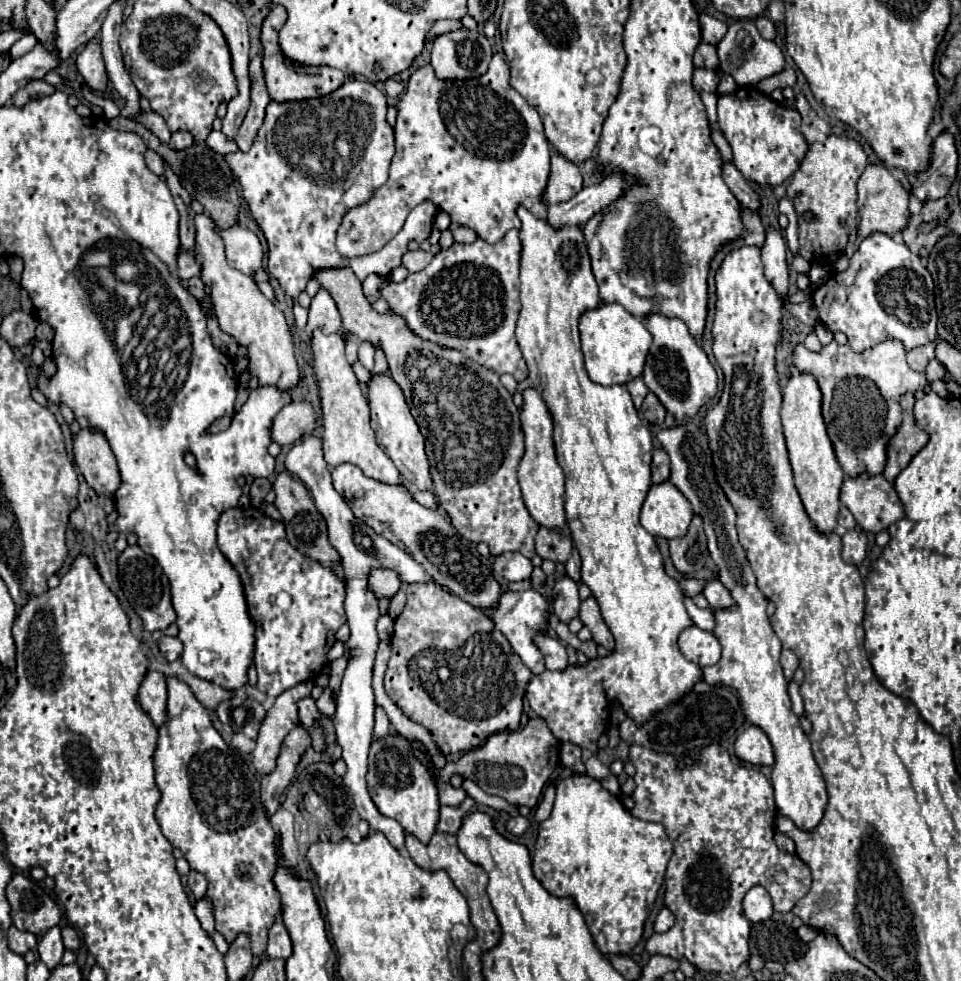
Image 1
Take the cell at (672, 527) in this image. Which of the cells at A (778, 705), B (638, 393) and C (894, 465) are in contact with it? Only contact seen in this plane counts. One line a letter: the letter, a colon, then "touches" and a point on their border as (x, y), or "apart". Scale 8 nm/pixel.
A: touches (683, 495)
B: apart
C: apart

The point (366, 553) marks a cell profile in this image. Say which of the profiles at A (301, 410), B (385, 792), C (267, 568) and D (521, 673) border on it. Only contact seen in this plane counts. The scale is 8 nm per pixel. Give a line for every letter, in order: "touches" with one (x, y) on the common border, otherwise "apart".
A: touches (293, 444)
B: touches (372, 799)
C: touches (343, 602)
D: touches (418, 582)

